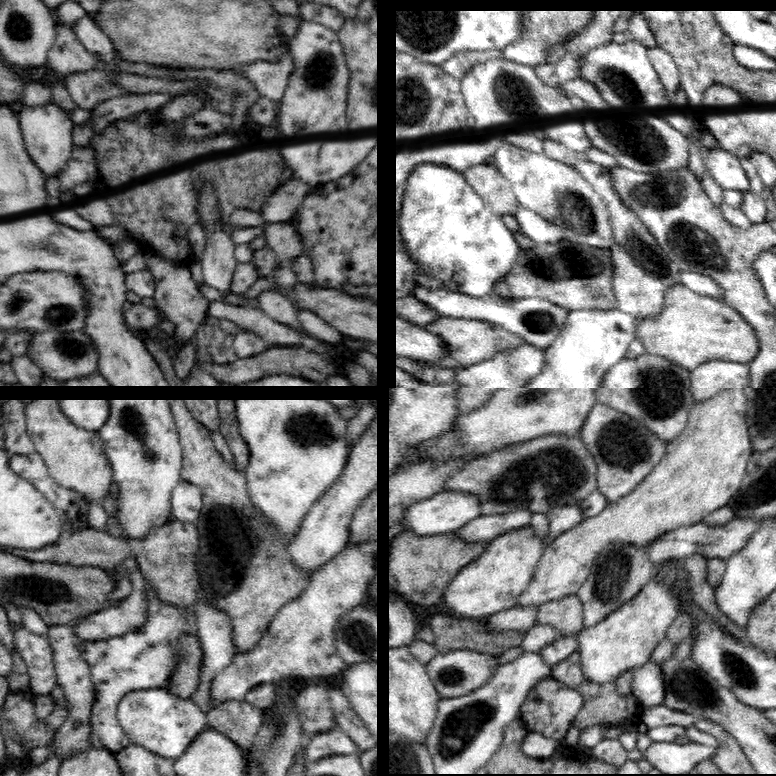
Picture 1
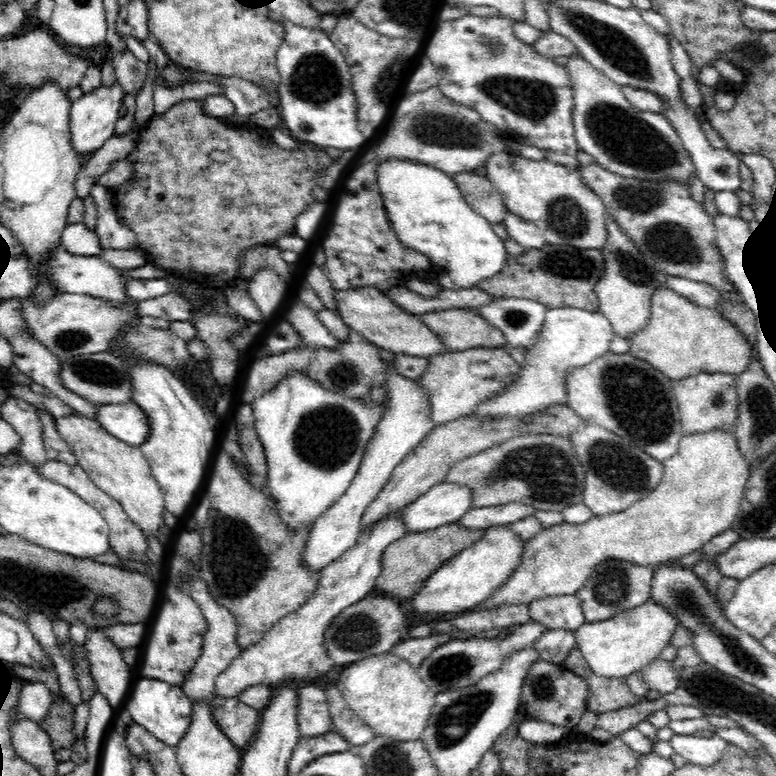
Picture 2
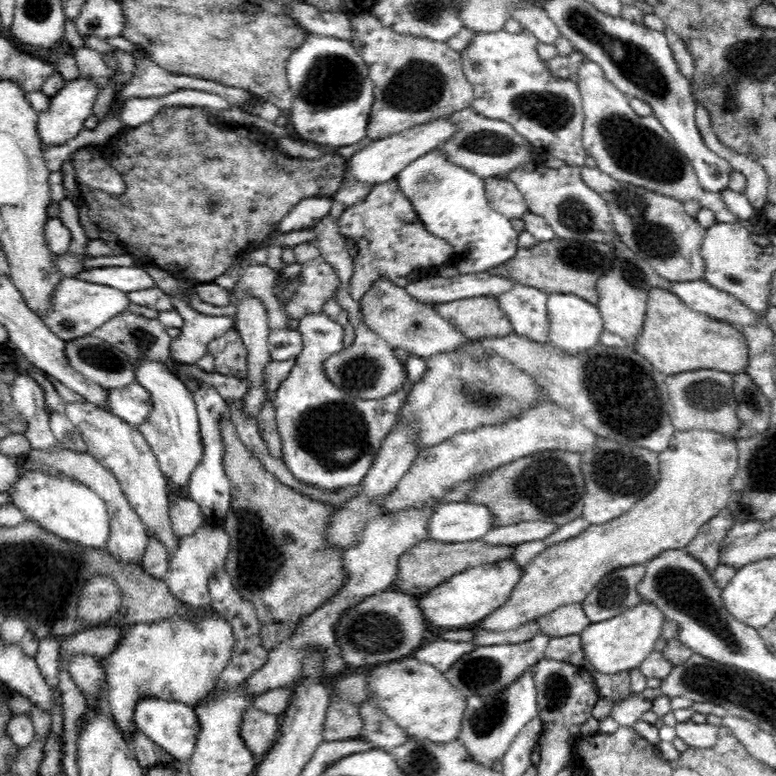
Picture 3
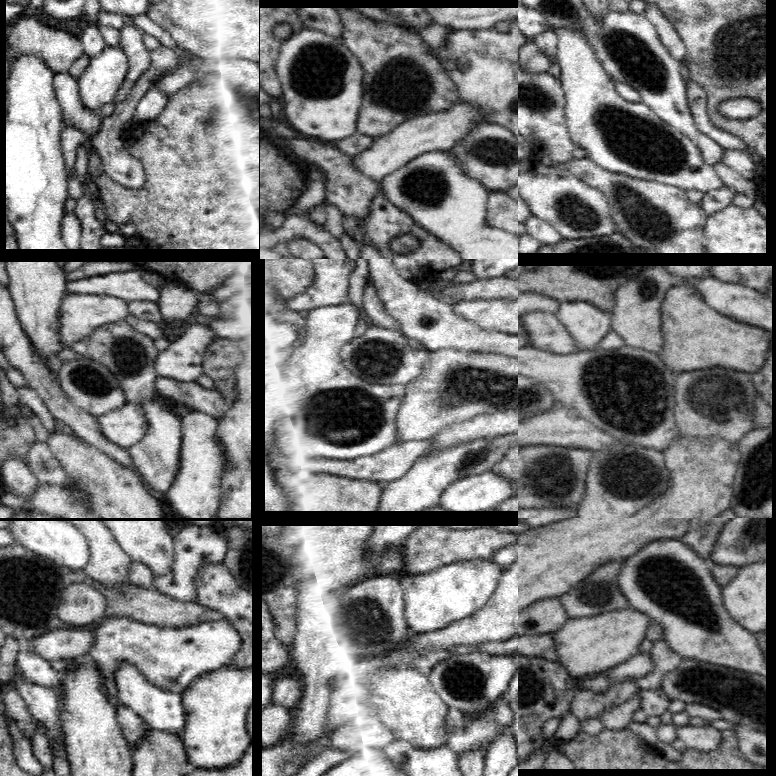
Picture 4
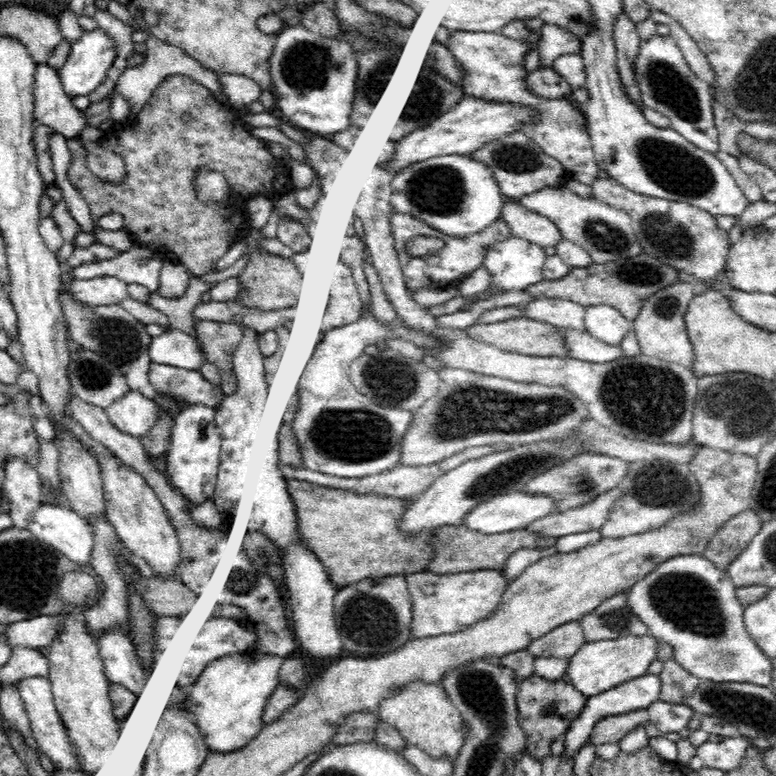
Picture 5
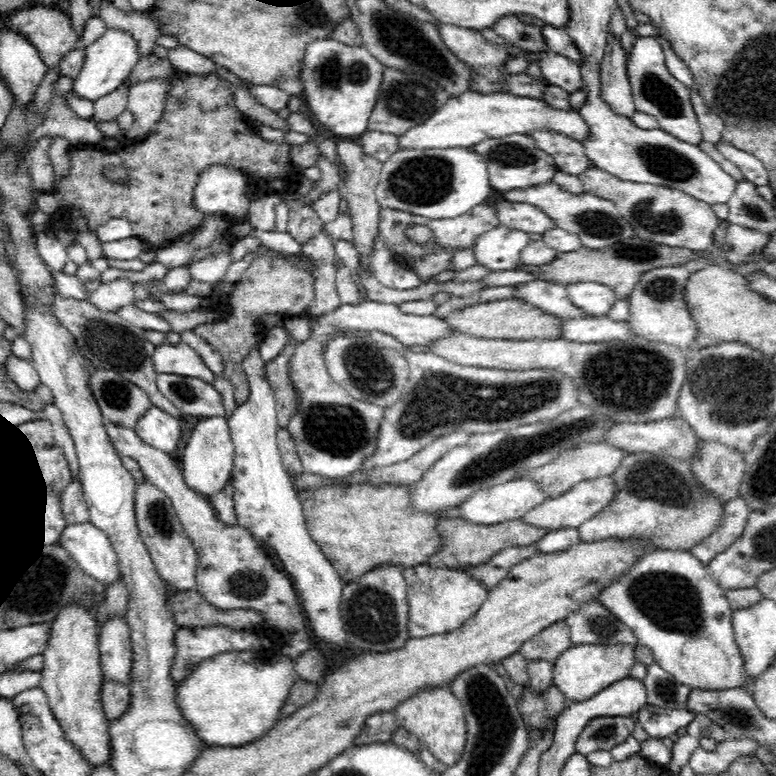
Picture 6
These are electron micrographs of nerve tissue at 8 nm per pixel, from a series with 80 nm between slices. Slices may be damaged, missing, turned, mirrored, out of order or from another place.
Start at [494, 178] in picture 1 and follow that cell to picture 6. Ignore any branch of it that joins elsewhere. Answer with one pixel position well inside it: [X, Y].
[523, 217]

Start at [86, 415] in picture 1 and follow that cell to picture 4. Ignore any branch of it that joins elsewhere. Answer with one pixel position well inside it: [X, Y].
[124, 427]

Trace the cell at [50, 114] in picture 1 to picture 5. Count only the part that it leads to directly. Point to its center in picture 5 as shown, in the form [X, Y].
[92, 56]

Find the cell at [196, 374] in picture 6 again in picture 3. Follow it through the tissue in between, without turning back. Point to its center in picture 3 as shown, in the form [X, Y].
[199, 330]

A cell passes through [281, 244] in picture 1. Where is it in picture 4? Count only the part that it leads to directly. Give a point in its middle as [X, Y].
[332, 273]

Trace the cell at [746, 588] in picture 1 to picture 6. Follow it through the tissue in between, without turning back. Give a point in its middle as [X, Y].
[761, 631]

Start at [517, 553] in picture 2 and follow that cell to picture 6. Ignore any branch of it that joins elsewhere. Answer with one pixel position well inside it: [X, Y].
[438, 600]

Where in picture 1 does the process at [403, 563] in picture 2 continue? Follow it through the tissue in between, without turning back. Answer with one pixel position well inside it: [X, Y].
[421, 568]

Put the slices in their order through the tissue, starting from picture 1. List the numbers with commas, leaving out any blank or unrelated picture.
1, 2, 3, 4, 5, 6

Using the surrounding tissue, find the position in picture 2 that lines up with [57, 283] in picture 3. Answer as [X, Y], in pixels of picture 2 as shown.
[68, 295]

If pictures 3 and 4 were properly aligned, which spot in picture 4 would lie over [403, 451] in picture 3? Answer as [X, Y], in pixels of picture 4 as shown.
[412, 428]

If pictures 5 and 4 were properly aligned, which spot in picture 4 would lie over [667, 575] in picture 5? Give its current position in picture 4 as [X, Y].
[645, 556]

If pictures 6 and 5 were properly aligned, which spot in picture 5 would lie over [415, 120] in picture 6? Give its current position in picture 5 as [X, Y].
[421, 124]

